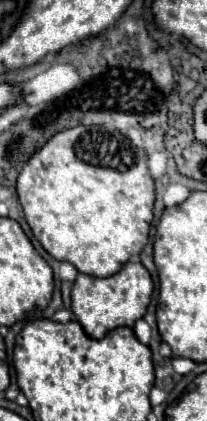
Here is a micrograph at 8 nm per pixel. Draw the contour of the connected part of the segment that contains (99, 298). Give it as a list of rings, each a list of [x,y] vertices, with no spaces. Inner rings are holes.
[[[126,262],[120,272],[108,278],[94,278],[86,274],[78,274],[72,288],[72,312],[76,320],[82,324],[84,332],[90,338],[100,340],[106,332],[120,326],[134,326],[146,314],[154,284],[148,270],[140,262]]]

